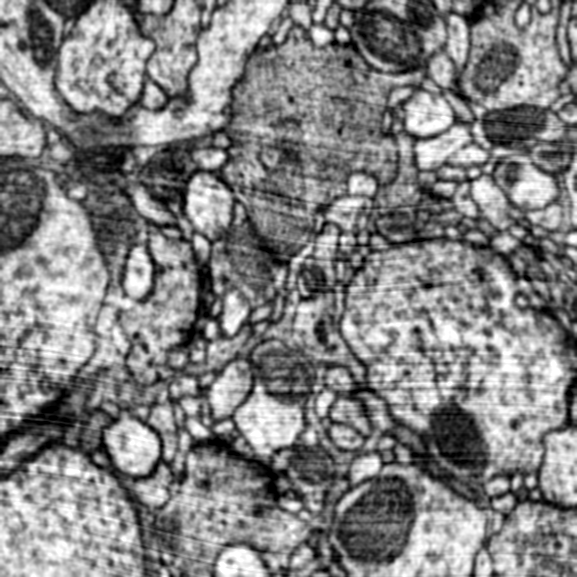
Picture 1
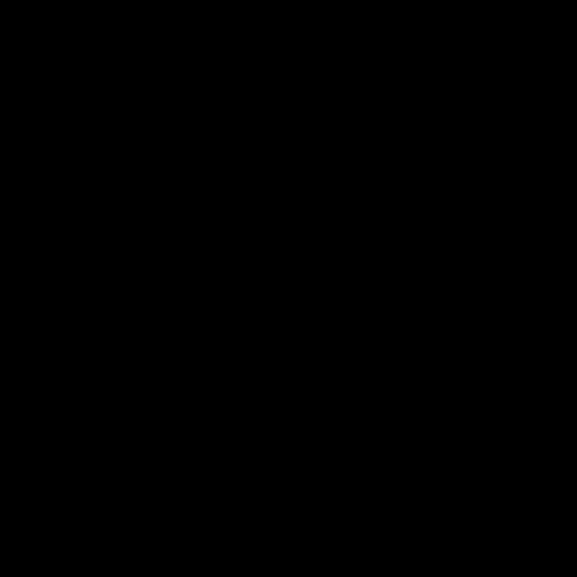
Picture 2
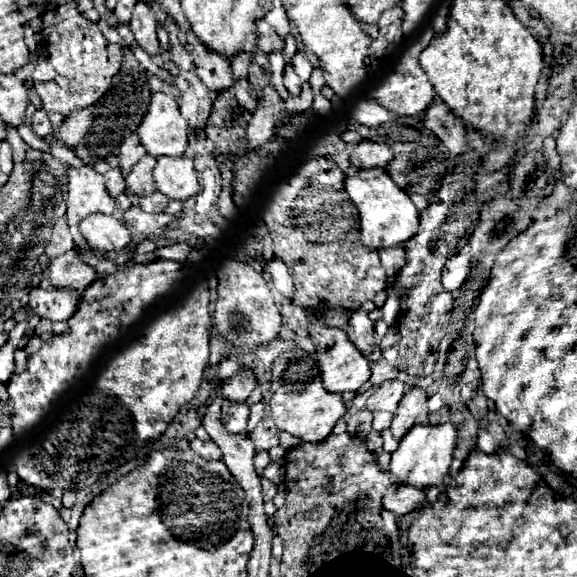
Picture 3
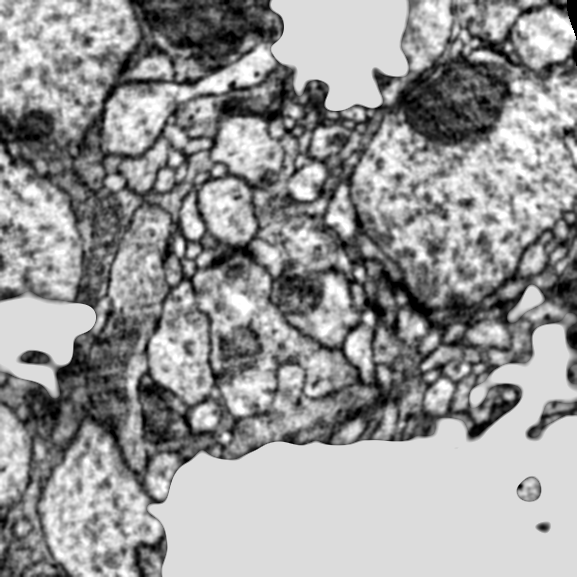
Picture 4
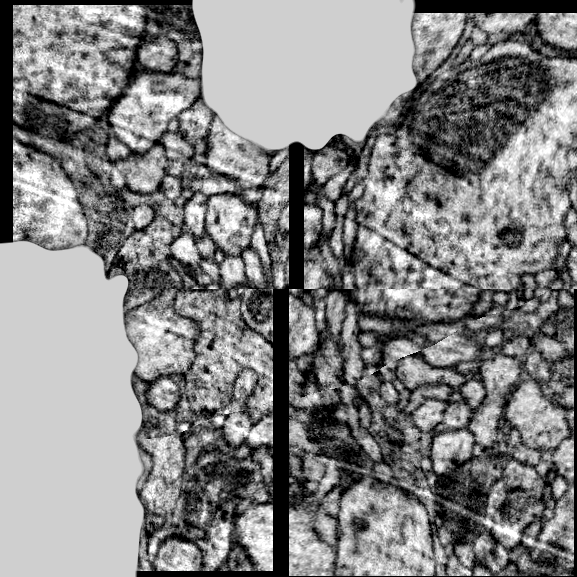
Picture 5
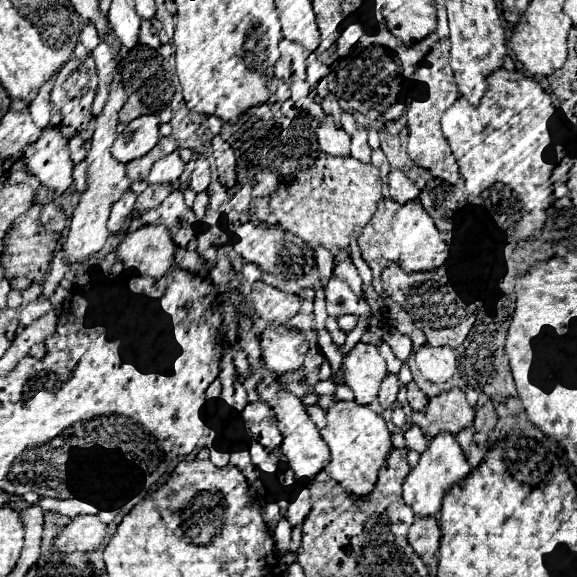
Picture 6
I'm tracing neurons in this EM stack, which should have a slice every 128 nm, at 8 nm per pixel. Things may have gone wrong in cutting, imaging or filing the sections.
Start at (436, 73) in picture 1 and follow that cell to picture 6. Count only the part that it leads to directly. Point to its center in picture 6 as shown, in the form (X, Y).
(146, 6)

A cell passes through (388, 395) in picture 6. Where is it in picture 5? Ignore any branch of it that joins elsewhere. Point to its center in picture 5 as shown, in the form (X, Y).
(195, 210)

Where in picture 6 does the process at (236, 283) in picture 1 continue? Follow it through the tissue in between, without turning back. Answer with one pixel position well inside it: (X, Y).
(322, 208)

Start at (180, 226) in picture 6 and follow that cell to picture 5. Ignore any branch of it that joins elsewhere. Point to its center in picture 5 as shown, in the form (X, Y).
(414, 372)

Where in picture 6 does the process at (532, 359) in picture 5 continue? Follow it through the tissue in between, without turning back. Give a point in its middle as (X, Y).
(52, 217)

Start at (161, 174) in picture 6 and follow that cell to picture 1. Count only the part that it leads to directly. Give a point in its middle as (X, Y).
(433, 152)

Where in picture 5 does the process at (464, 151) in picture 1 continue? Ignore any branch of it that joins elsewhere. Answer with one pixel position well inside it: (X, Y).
(456, 414)

